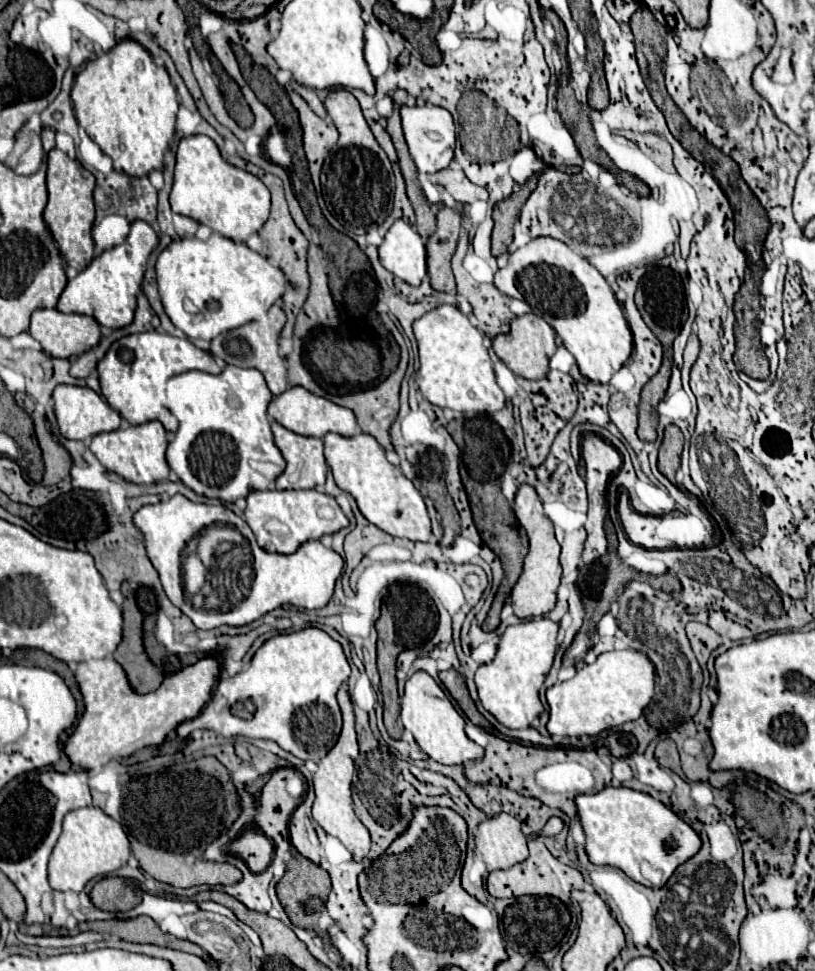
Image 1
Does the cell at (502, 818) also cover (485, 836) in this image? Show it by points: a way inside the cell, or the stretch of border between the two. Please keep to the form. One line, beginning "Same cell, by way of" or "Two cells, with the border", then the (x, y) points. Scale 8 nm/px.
Same cell, by way of (495, 829)

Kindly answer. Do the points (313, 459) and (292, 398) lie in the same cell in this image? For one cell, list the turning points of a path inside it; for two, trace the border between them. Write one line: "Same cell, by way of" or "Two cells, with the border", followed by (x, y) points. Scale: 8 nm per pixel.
Two cells, with the border (271, 421), (283, 425), (285, 429), (289, 429), (289, 431), (297, 433), (297, 435), (322, 439)

